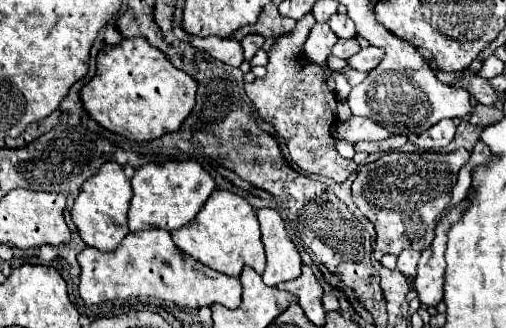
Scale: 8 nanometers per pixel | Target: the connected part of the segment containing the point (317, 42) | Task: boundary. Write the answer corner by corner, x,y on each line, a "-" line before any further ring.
314,23
314,27
310,29
310,35
308,35
308,41
304,45
304,55
310,61
322,65
328,59
328,55
332,53
332,47
336,41
338,41
336,33
332,33
332,29
326,23

